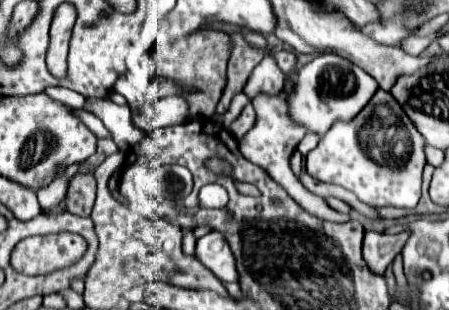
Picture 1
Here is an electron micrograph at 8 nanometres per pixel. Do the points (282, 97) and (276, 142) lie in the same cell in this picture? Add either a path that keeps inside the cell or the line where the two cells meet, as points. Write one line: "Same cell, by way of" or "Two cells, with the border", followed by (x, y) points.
Same cell, by way of (271, 114), (274, 131)

